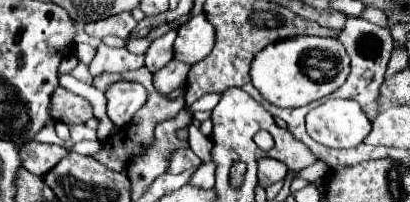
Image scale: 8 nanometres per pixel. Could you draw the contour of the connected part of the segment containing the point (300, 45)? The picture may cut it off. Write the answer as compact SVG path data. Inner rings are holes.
M297 36L287 38L263 48L251 62L251 82L261 92L265 100L279 108L299 108L313 100L325 98L335 92L349 74L349 56L337 38L319 38L319 36Z

